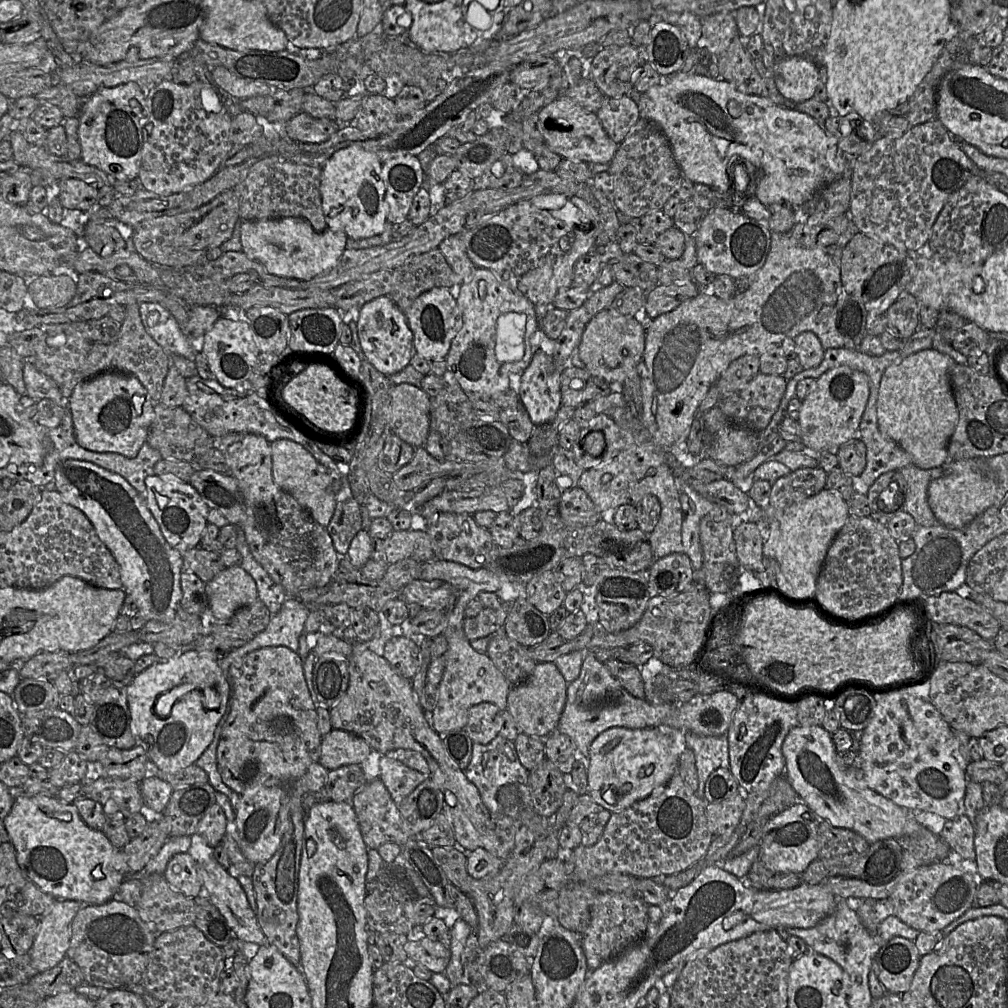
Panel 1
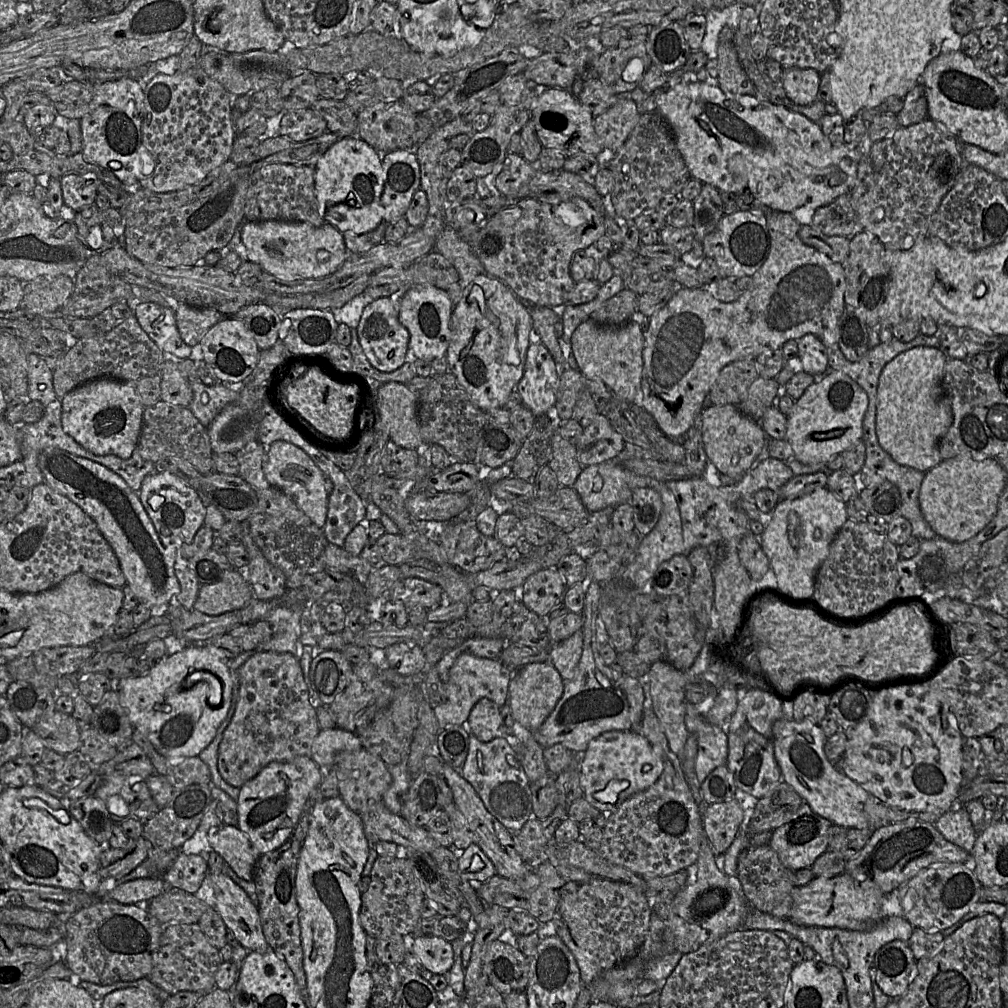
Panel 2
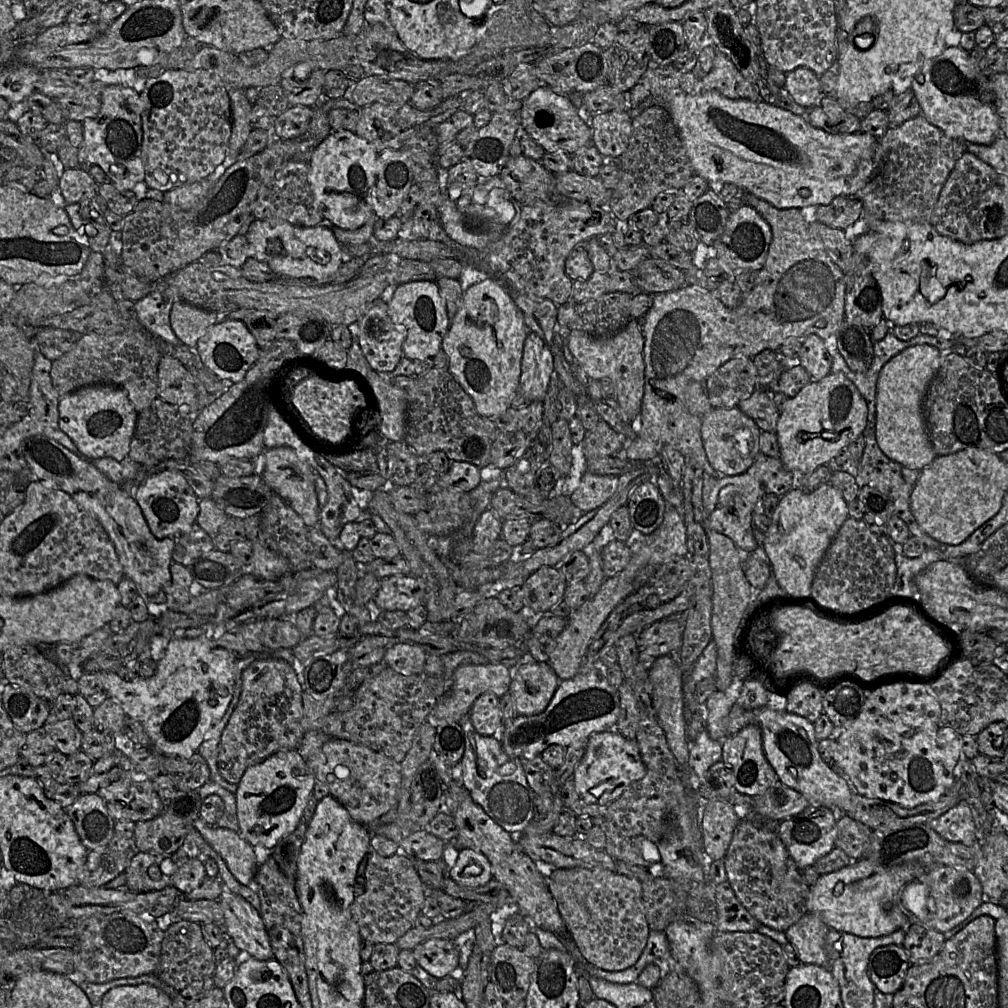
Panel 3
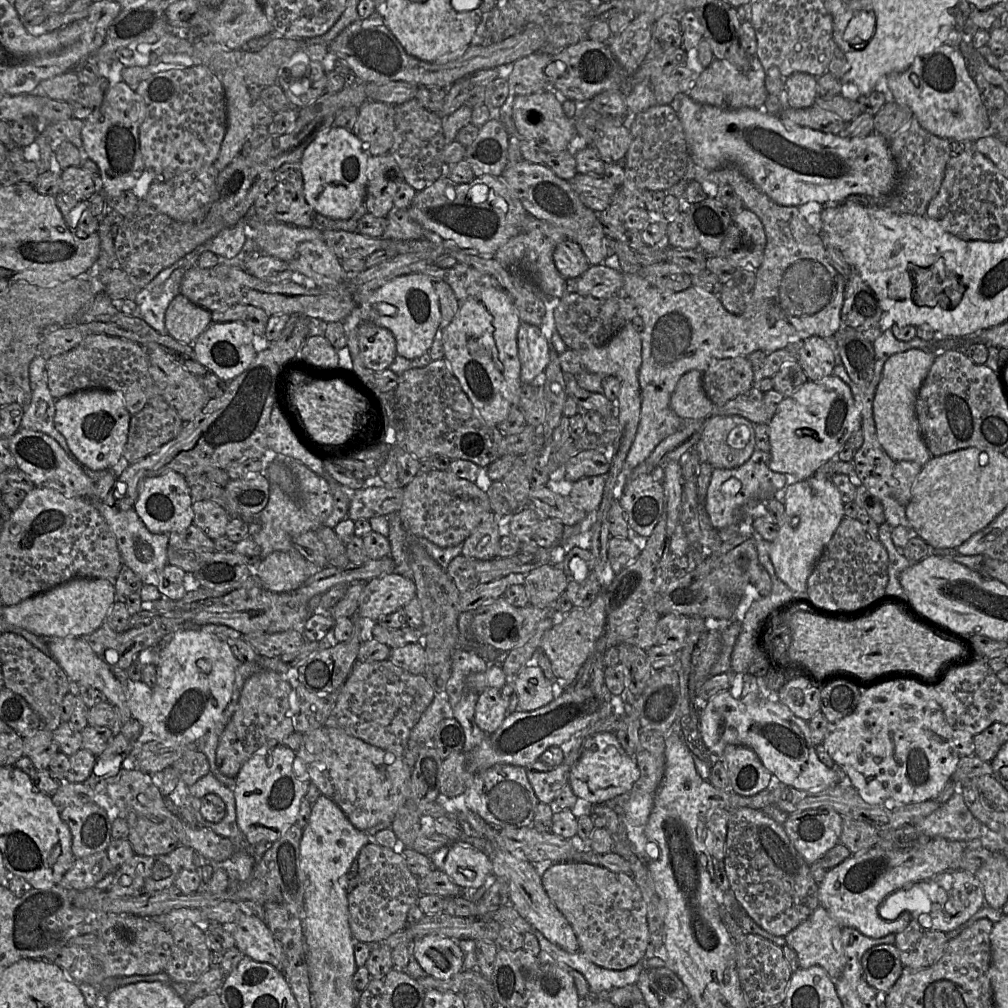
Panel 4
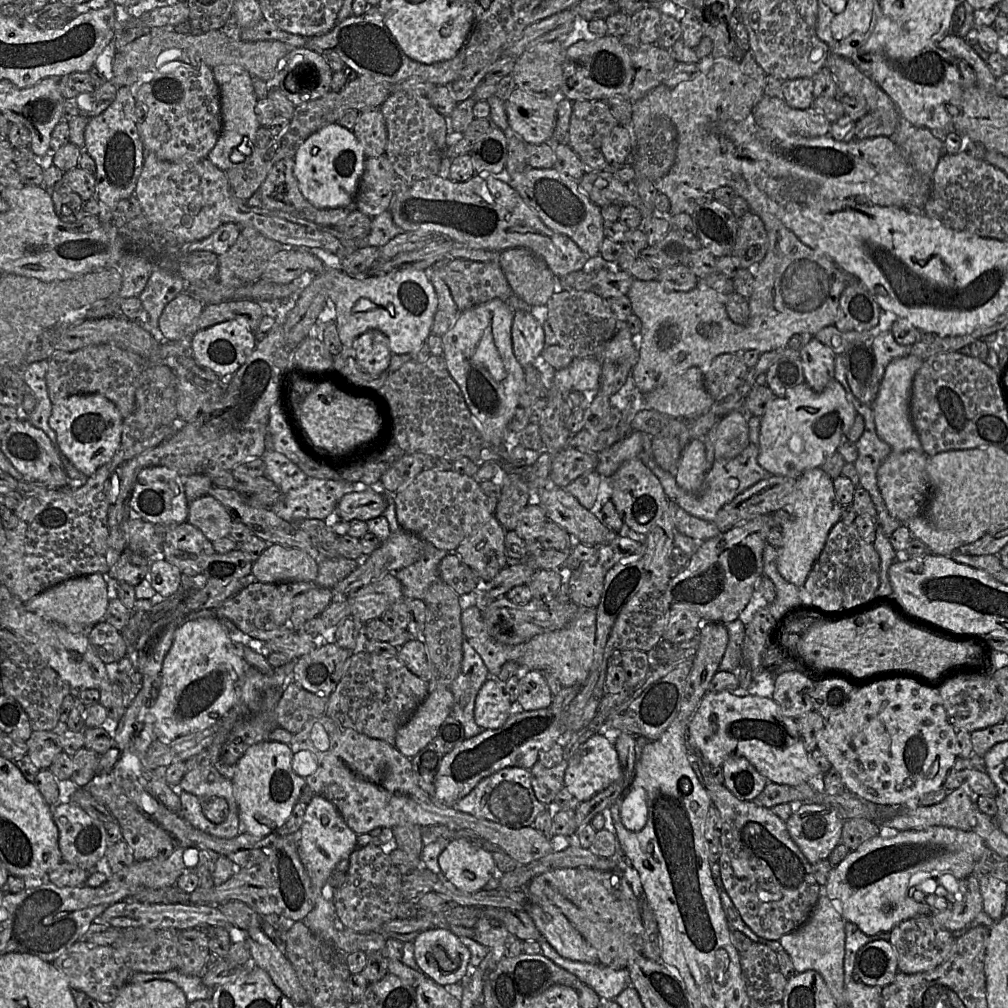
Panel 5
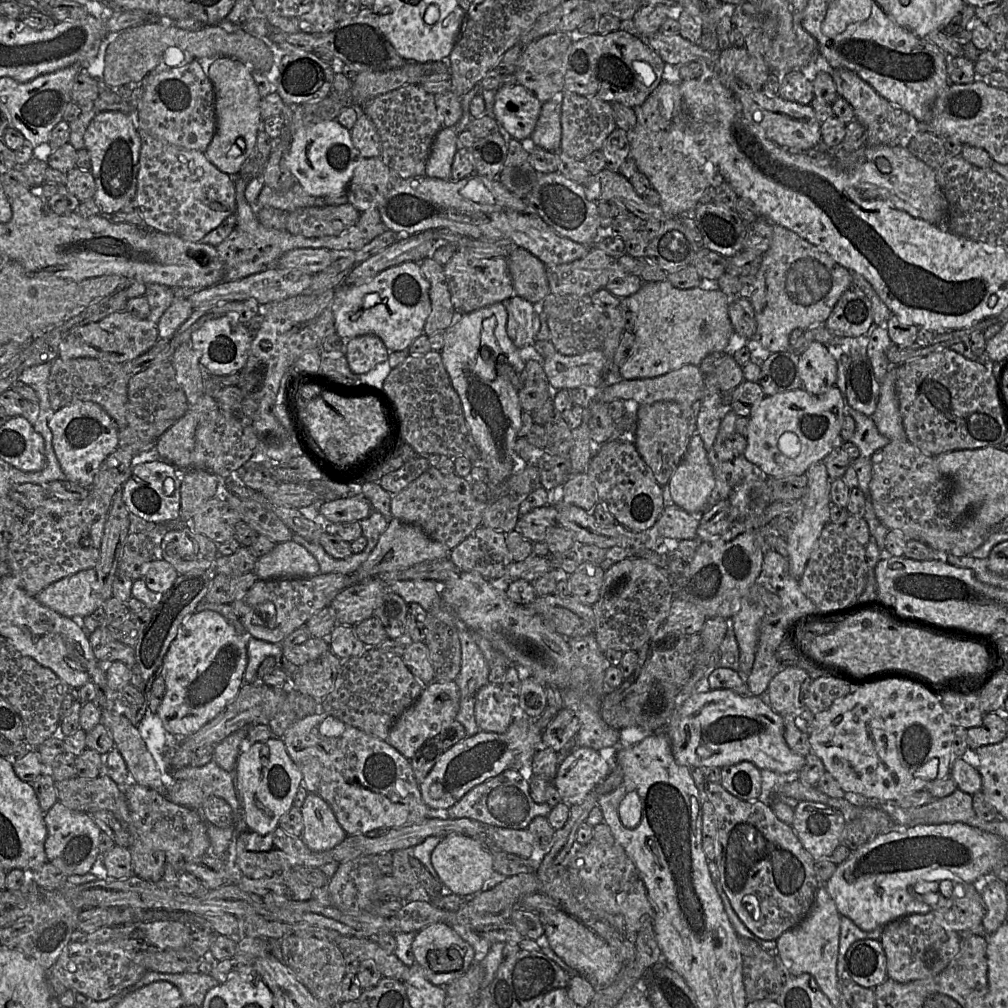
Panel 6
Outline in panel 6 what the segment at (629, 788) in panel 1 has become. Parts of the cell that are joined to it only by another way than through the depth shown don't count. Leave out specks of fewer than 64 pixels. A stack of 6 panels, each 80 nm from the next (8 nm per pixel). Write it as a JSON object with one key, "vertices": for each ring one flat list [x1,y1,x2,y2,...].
{"vertices":[[576,747,559,765,552,779,562,802,579,804,611,773,610,755,588,747]]}

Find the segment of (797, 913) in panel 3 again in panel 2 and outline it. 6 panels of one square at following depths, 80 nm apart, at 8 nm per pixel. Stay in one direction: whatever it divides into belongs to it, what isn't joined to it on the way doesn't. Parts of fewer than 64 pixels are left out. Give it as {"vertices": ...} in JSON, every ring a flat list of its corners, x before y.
{"vertices":[[769,845,748,847,738,857,737,879,743,896,752,908,774,917,789,918,791,892,794,889,793,871,781,863]]}

